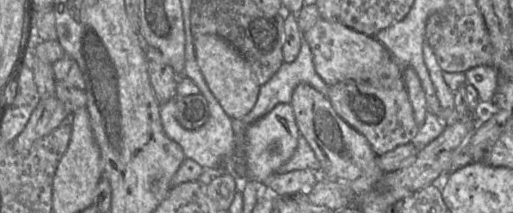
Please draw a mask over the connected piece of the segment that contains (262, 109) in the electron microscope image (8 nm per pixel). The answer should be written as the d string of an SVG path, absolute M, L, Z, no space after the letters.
M302 37L297 58L290 63L283 62L276 73L260 87L252 110L245 116L232 120L233 130L238 141L238 153L242 159L245 132L252 123L265 116L276 105L290 103L294 89L301 83L308 84L319 92L322 91L322 86L326 83L317 74L314 66L314 71L312 70L309 53L311 53L310 46Z

